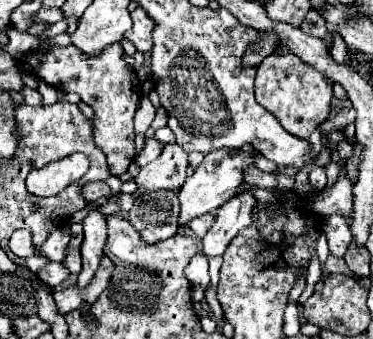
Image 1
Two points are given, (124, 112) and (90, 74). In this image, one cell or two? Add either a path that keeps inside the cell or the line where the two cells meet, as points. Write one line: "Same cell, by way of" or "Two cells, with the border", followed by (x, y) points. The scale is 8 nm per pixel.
Same cell, by way of (103, 94)

